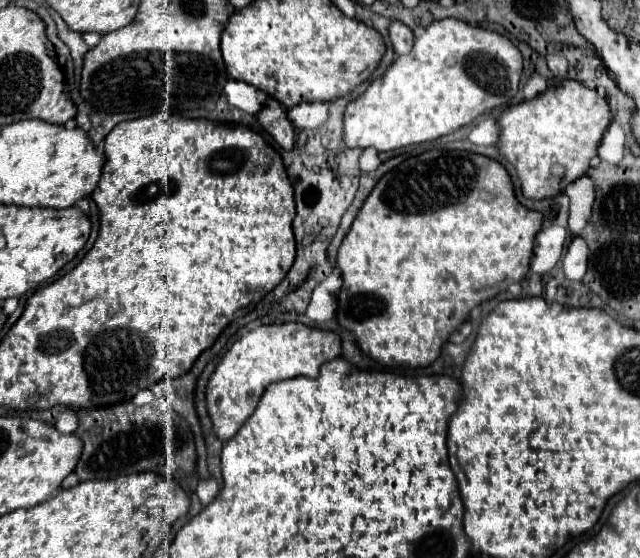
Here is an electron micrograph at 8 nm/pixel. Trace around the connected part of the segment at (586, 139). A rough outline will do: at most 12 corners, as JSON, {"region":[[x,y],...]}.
{"region":[[577,80],[497,118],[525,198],[585,174],[609,106]]}

